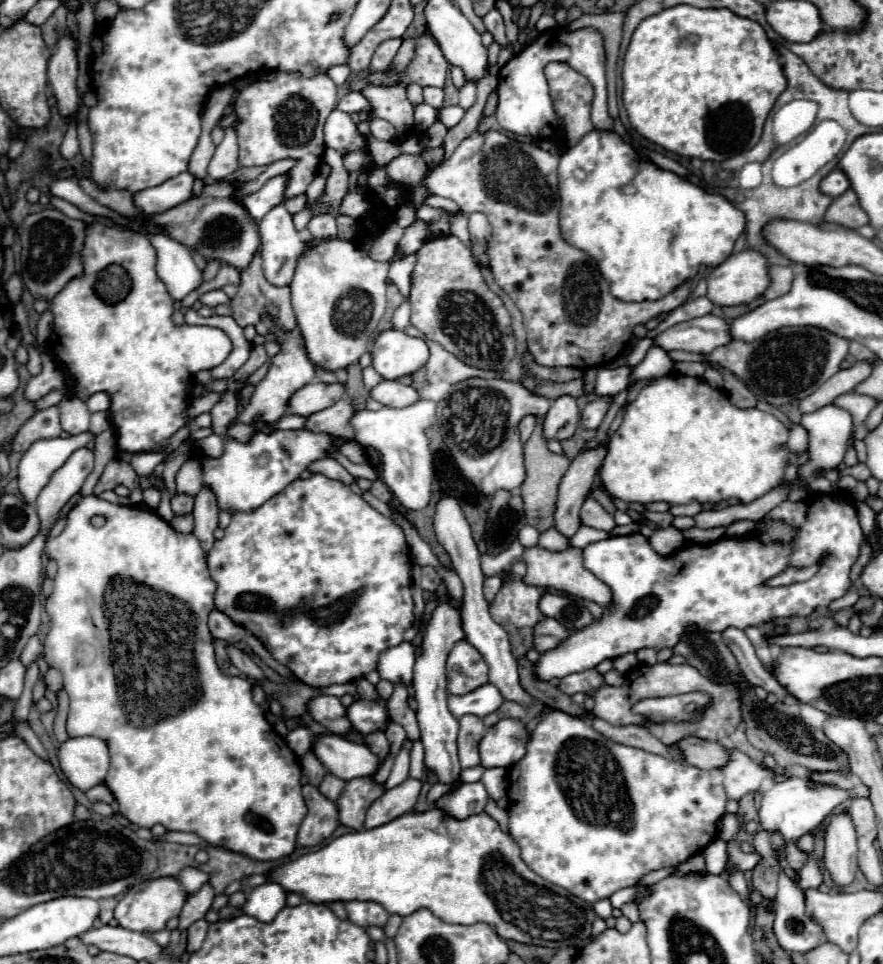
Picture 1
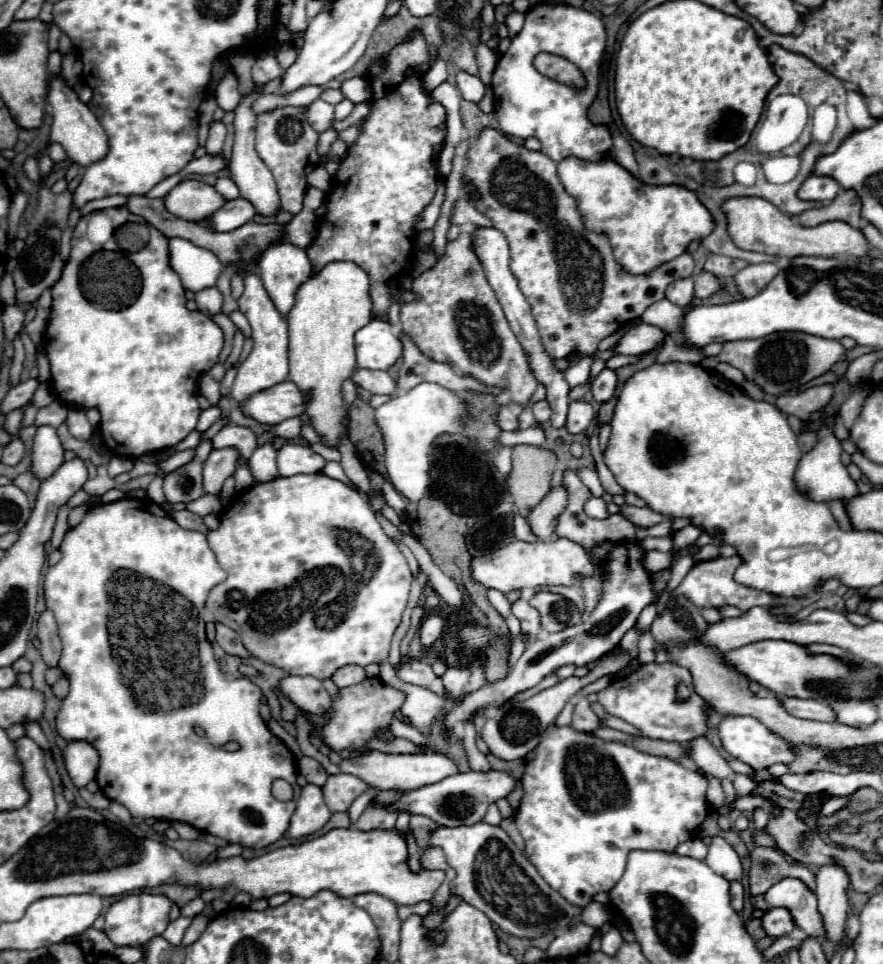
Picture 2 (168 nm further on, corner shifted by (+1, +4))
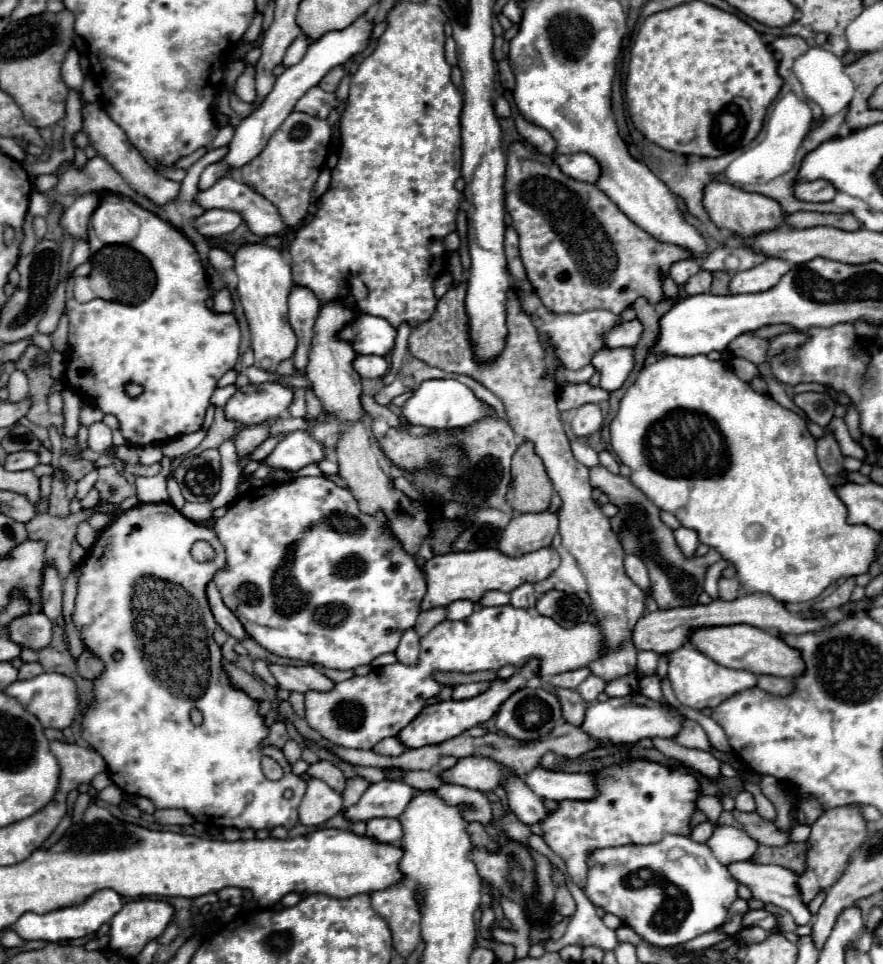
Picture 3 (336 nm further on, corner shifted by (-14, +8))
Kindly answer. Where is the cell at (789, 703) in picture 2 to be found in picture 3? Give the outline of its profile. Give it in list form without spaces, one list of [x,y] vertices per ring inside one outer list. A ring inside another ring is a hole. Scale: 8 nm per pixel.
[[[758,676],[758,686],[770,694],[792,694],[792,682],[778,676]]]

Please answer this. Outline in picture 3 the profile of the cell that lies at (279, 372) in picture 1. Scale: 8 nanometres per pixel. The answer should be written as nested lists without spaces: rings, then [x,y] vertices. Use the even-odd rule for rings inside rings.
[[[248,244],[236,250],[234,272],[238,274],[238,296],[248,318],[254,348],[254,366],[266,372],[276,372],[280,362],[296,352],[296,332],[288,322],[286,298],[292,288],[292,270],[286,258],[276,248],[264,244]]]

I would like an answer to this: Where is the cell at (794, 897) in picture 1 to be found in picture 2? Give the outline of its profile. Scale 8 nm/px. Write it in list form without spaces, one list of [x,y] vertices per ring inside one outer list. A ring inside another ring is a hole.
[[[767,910],[761,918],[763,922],[763,930],[767,932],[767,936],[773,936],[773,938],[779,938],[779,936],[785,936],[787,932],[791,932],[795,926],[793,926],[793,920],[789,918],[789,912],[787,910]]]

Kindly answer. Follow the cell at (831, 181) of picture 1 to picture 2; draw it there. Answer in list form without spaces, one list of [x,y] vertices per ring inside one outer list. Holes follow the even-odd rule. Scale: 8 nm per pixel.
[[[809,176],[797,190],[797,196],[801,200],[833,200],[839,194],[839,184],[833,178],[825,178],[825,176]]]

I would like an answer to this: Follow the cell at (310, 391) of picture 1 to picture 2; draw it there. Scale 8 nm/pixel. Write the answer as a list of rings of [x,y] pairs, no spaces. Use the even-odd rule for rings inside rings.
[[[279,382],[267,390],[251,394],[239,404],[243,416],[261,424],[279,424],[287,418],[301,416],[305,412],[305,398],[293,382]]]

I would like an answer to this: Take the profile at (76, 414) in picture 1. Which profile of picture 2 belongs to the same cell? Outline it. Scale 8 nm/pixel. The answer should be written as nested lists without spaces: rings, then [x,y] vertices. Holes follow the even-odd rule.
[[[71,408],[69,416],[67,416],[67,424],[69,424],[69,432],[77,438],[77,440],[91,440],[91,436],[95,434],[95,428],[89,424],[85,410],[77,410]]]

